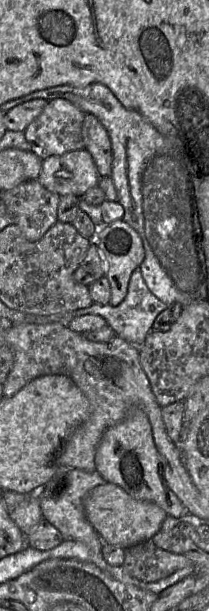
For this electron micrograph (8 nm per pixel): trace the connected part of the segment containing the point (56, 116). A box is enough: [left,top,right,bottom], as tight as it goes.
[24,99,85,160]

